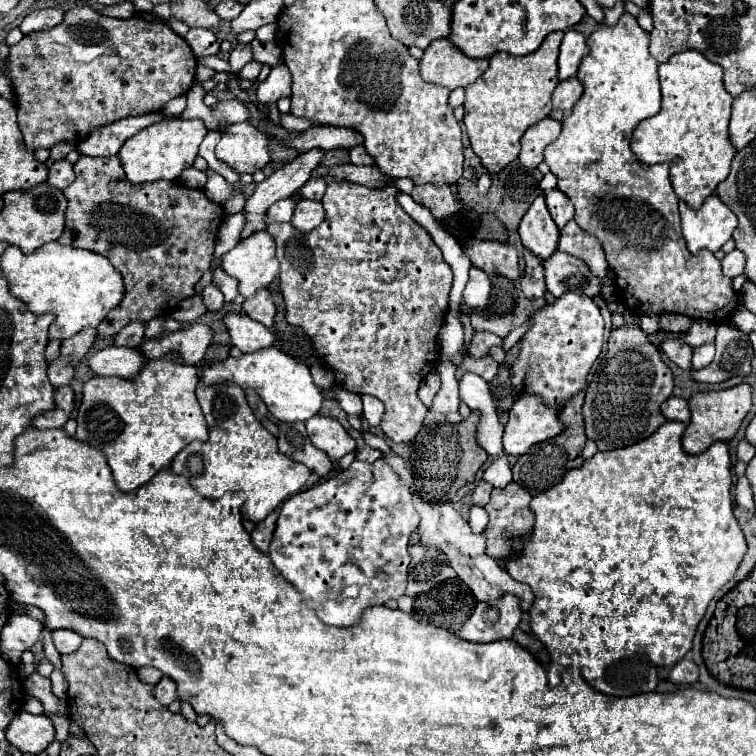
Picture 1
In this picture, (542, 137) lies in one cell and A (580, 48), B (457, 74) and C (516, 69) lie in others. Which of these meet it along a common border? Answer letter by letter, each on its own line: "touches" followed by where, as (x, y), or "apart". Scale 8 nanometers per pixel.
A: apart
B: apart
C: touches (525, 131)

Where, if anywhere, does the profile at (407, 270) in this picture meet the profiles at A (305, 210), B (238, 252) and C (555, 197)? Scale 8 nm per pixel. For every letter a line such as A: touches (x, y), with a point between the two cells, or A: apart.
A: touches (316, 227)
B: touches (276, 251)
C: apart

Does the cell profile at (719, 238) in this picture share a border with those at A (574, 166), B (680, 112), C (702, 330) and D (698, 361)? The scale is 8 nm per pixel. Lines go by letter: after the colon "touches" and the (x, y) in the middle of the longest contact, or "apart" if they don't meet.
A: touches (683, 236)
B: touches (697, 206)
C: apart
D: apart

